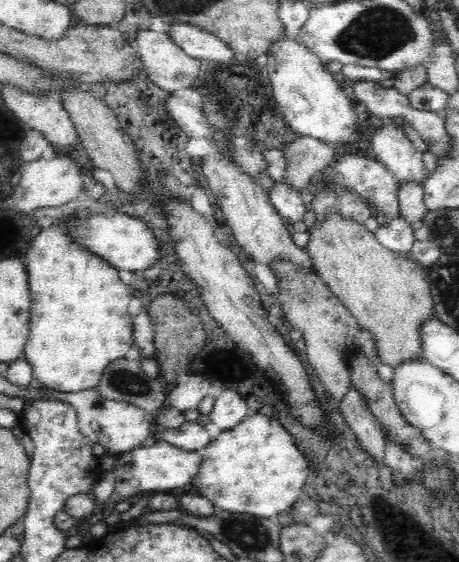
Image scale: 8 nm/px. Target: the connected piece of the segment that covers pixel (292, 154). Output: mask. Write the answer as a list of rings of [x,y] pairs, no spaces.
[[[302,136],[285,146],[287,168],[285,178],[294,184],[294,191],[303,188],[312,175],[326,167],[334,158],[336,144],[324,142],[313,136]]]

